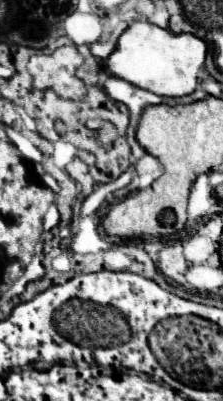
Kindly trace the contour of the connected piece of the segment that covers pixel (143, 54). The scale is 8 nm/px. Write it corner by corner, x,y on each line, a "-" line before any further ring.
133,21
117,39
115,49
101,61
101,71
129,81
135,87
165,97
183,97
195,91
197,73
207,57
207,43
191,33
173,33
149,21

